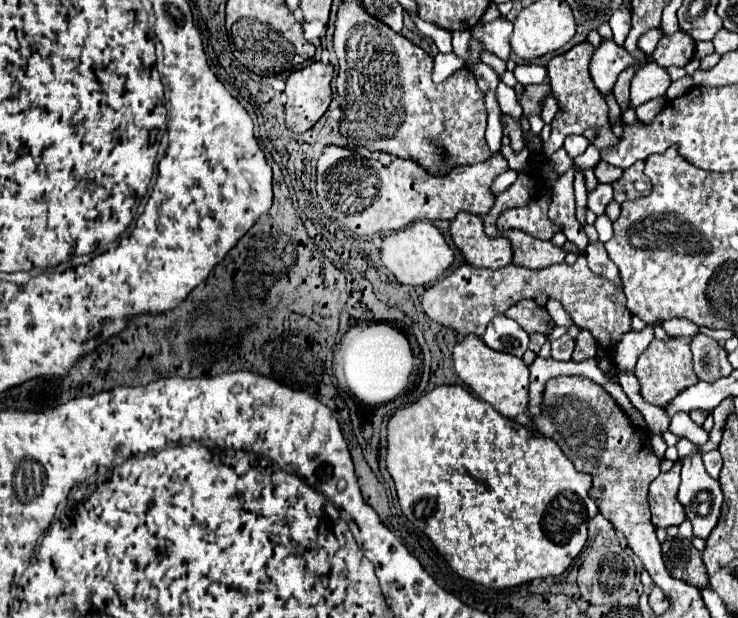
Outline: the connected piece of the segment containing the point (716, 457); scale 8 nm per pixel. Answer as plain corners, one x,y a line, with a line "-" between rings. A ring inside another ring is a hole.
706,452
706,454
702,454
702,460
704,460
704,466
706,466
706,472
712,478
718,478
720,468
722,468
722,456
720,456
720,452

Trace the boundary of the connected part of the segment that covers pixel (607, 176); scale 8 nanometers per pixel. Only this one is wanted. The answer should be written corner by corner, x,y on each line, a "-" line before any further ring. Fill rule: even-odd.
600,162
596,168
594,168
594,174
596,174
596,180
602,182
602,184
612,184
614,180
618,180
622,176
622,168
616,168
616,166
610,166
606,162

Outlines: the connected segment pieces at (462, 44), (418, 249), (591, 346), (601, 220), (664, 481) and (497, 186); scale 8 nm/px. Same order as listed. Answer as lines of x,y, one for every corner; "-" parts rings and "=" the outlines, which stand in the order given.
454,32
452,46
454,46
454,54
458,54
462,60
466,60
468,48
470,48
470,34
468,32
=
414,222
404,230
382,238
380,260
400,284
424,286
436,282
450,268
454,262
454,248
444,242
444,236
432,222
=
581,330
576,341
571,360
580,362
596,355
597,343
588,331
=
602,214
602,216
596,218
594,228
598,230
598,236
600,236
598,240
600,240
600,242
608,242
608,240
610,240
610,236
612,236
612,222
608,220
606,214
=
680,462
674,464
674,468
666,474
660,474
650,484
650,508
652,508
652,524
656,528
670,528
680,526
684,516
682,504
676,500
680,484
=
508,169
503,174
499,175
492,183
491,189
495,196
498,196
512,185
518,178
518,172

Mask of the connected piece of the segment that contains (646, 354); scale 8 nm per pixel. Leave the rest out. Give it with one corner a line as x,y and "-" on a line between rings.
676,336
676,338
668,338
668,340
654,338
650,342
650,346
638,356
634,374
640,382
642,398
650,404
666,408
666,404
670,404
670,400
674,400
674,396
678,392
682,392
682,390
686,390
686,386
690,388
698,382
698,376
692,370
690,338
688,336

